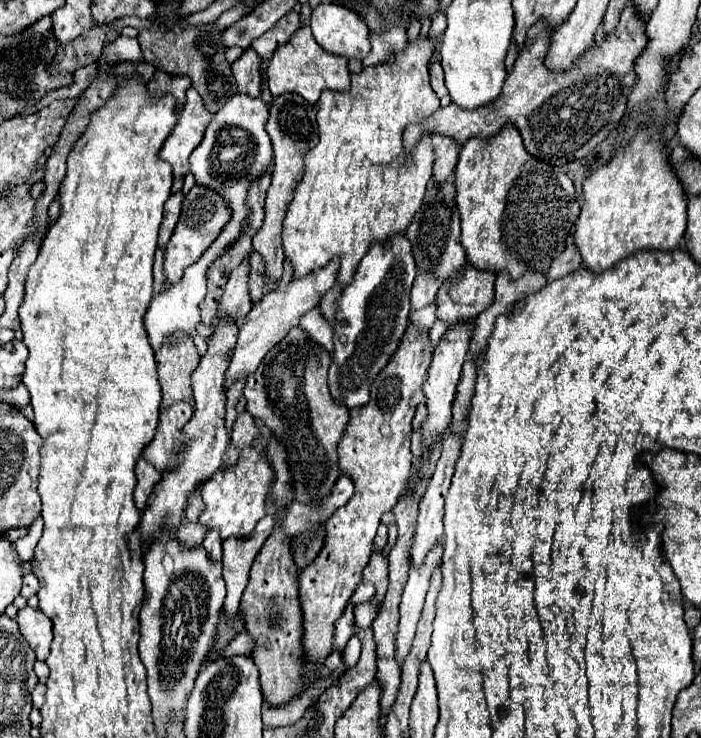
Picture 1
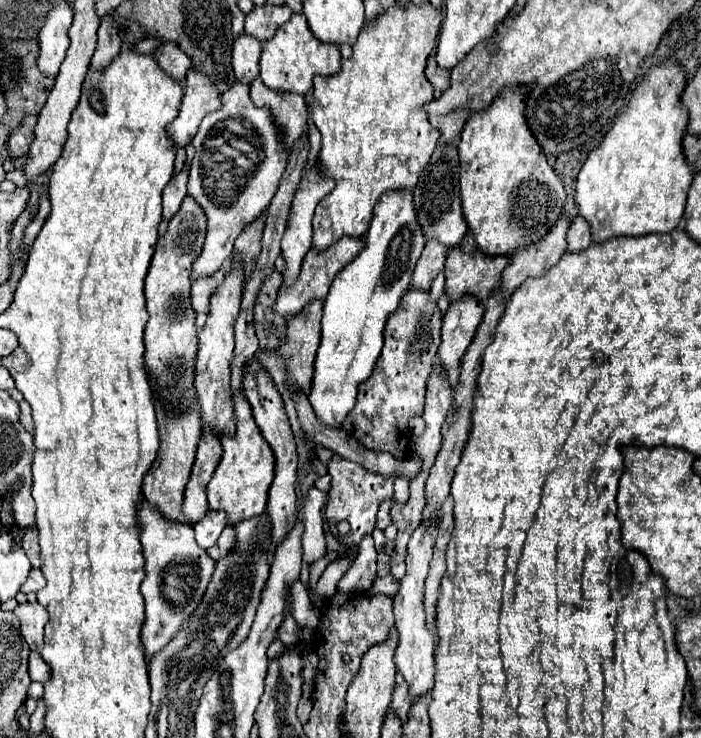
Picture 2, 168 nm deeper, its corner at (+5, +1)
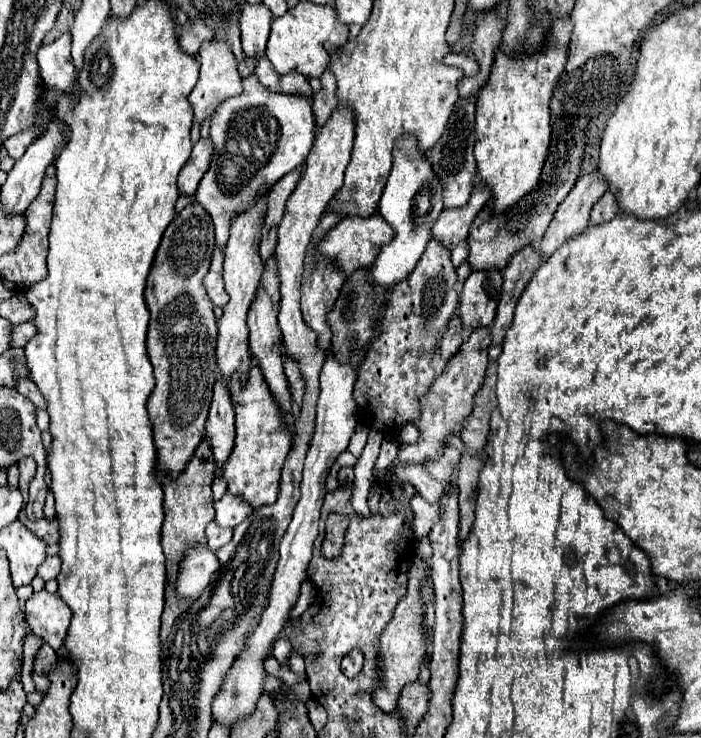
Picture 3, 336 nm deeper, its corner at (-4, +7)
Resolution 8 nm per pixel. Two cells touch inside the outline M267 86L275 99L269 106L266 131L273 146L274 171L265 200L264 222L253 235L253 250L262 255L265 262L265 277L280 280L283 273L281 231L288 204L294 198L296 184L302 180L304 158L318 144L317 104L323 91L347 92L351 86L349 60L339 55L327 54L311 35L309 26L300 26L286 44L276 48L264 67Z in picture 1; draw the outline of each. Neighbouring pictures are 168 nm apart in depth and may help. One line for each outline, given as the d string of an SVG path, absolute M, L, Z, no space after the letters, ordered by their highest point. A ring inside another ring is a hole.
M300 26L286 44L276 48L264 67L267 73L267 86L270 94L278 97L285 94L298 94L310 105L317 106L323 91L347 92L351 86L349 60L339 55L327 54L311 35L309 26Z
M285 94L275 97L269 106L269 119L266 131L273 146L274 171L270 188L265 200L264 222L258 232L253 235L253 250L262 255L265 262L265 277L269 280L280 280L283 273L281 231L283 219L286 217L288 204L294 198L296 184L302 180L304 158L309 150L318 144L317 106L310 105L298 94Z

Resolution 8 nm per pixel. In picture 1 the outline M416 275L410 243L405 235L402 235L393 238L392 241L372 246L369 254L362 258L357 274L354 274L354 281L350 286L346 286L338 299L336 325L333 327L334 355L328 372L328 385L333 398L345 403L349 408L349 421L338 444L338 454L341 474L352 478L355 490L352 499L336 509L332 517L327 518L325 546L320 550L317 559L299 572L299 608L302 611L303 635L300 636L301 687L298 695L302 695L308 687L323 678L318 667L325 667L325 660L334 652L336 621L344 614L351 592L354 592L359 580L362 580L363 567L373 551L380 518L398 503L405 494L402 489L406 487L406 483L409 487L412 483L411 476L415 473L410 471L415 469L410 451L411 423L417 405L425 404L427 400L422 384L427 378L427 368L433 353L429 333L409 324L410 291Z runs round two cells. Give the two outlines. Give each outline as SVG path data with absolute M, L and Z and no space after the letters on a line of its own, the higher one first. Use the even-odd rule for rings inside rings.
M405 235L393 238L386 243L378 243L369 249L369 254L362 258L354 281L346 286L338 299L333 334L334 355L328 372L328 385L335 400L345 403L348 408L361 408L370 401L370 387L380 371L388 365L406 334L411 312L410 291L417 271L411 246Z
M408 324L406 334L403 335L396 353L370 387L370 401L364 407L349 408L349 421L344 436L338 444L338 454L341 474L349 475L354 481L354 495L346 505L336 509L332 517L327 518L325 546L320 550L317 559L305 570L299 572L299 608L302 611L303 635L300 636L301 687L298 695L302 695L308 687L323 678L318 667L325 667L325 660L334 652L336 621L344 614L351 592L354 592L359 580L362 580L363 567L366 566L373 551L374 537L381 523L380 518L384 513L392 510L405 494L402 489L406 487L406 483L408 487L412 483L411 476L415 471L410 471L410 469L415 469L415 465L410 451L411 423L417 405L425 404L427 400L422 384L427 378L427 368L429 368L432 353L433 347L430 344L429 333L414 324Z

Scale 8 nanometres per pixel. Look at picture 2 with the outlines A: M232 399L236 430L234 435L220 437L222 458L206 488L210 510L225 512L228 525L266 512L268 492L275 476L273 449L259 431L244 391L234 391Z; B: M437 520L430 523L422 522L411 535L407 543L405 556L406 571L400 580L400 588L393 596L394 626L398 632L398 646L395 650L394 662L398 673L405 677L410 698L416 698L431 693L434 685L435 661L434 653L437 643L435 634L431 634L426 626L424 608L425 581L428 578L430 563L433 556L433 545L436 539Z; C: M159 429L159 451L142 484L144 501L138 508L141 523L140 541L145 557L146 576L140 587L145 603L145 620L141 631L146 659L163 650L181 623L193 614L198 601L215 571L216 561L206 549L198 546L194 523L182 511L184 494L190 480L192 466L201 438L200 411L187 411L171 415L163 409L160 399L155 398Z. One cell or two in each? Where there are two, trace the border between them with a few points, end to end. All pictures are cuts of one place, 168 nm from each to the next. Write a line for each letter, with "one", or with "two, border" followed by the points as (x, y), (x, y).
A: one
B: one
C: two, border (144, 501), (153, 506), (163, 517), (170, 521), (191, 527)

